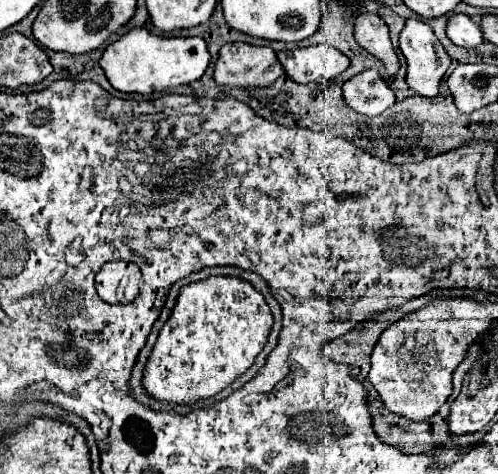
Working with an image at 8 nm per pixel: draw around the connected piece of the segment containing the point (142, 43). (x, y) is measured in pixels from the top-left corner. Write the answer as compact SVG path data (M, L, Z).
M132 28L116 42L108 44L102 52L100 66L108 78L108 82L120 92L162 92L166 88L184 86L196 82L204 70L208 68L210 54L204 38L162 38L150 34L146 28Z

